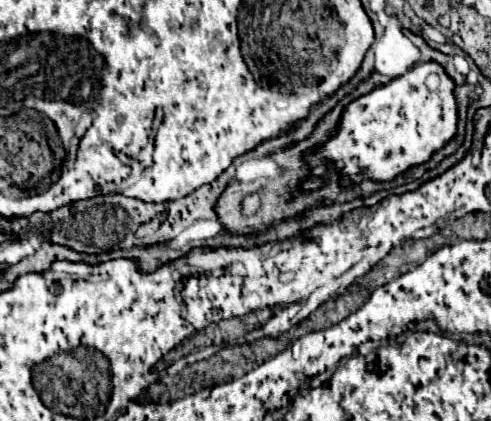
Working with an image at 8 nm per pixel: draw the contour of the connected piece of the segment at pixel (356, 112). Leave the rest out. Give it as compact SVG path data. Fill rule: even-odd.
M420 63L344 109L336 137L324 143L322 149L312 149L304 155L312 171L302 187L310 191L322 185L326 161L334 161L342 175L342 185L360 183L362 179L392 181L408 167L428 161L436 149L446 145L456 135L456 123L454 81L438 63Z

